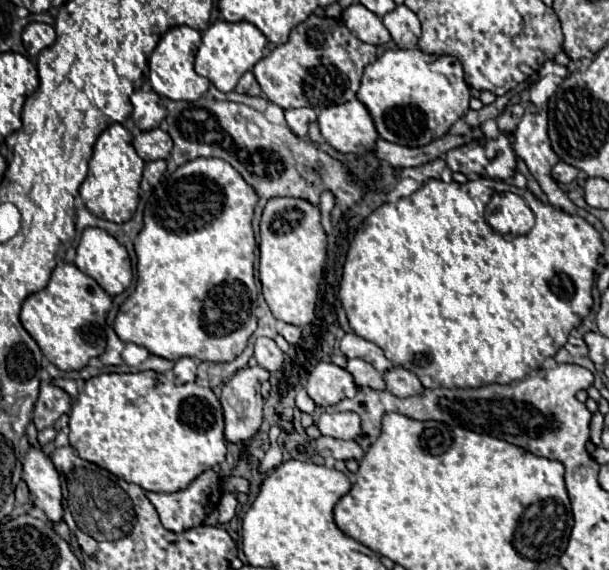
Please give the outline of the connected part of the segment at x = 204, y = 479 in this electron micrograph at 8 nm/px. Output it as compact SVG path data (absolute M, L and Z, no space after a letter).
M205 471L187 489L181 489L181 491L175 491L175 493L153 493L153 491L147 491L145 495L155 505L163 527L173 531L173 533L183 533L187 529L199 527L205 521L205 517L217 507L217 503L221 499L221 475L215 473L215 471Z

